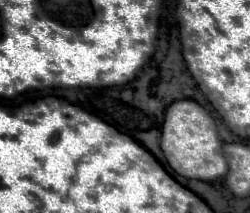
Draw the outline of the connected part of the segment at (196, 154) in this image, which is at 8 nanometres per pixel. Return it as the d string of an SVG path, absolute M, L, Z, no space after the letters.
M192 99L174 101L166 109L164 125L162 125L162 139L160 147L168 165L182 177L200 179L200 181L214 181L226 175L228 163L222 155L222 141L216 131L216 123L210 113Z

